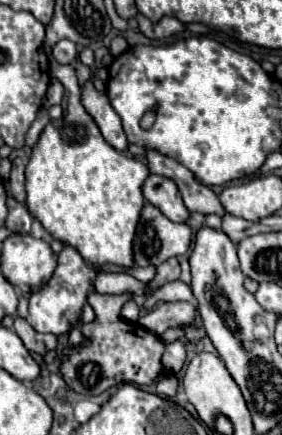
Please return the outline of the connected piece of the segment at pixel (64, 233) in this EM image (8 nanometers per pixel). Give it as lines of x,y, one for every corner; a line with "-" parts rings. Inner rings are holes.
61,71
59,79
65,85
65,111
61,119
43,129
33,147
25,169
27,209
53,237
75,247
85,261
133,267
131,243
145,205
141,187
149,177
149,169
143,161
119,153
103,139
81,103
75,73

